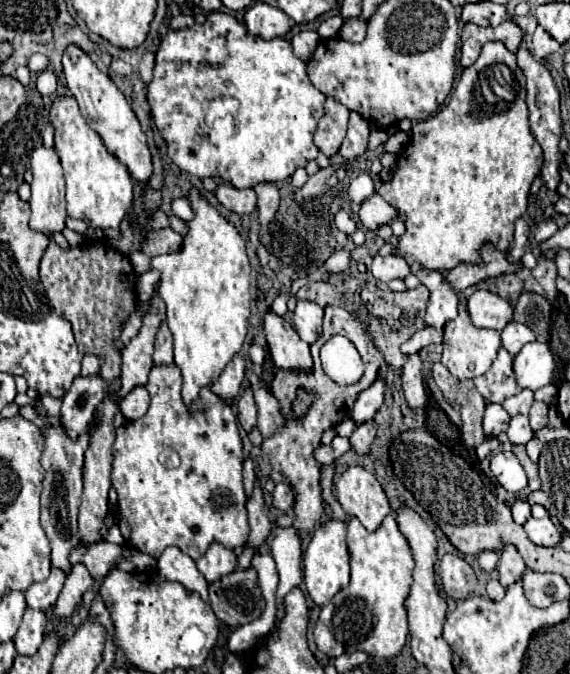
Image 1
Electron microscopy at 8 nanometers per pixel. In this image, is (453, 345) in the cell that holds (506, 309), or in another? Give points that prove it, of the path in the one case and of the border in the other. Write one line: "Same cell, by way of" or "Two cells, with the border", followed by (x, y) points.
Two cells, with the border (464, 299), (465, 302), (467, 302), (469, 314), (472, 316), (472, 321), (474, 322), (474, 325), (476, 327), (493, 329), (501, 332)

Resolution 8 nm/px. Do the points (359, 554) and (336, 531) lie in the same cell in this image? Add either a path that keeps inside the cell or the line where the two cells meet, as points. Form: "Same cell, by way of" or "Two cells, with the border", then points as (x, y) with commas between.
Two cells, with the border (322, 608), (328, 605), (332, 597), (344, 589), (344, 587), (347, 587), (350, 582), (351, 567), (346, 543), (347, 523)

